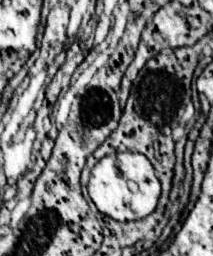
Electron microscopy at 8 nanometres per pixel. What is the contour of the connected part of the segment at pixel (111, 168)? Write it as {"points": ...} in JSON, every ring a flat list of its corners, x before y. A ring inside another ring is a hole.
{"points":[[118,152,118,154,104,156,92,168,90,182,88,182,88,194,102,214,118,222,140,220,154,212,158,198,160,198,160,180,156,178,154,168,144,154]]}

